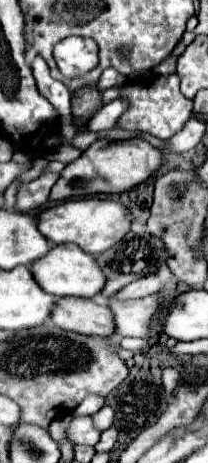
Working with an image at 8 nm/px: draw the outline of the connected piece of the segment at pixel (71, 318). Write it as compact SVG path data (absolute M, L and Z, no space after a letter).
M73 296L59 298L53 312L53 324L63 330L87 336L113 336L113 314L95 300L79 300Z

